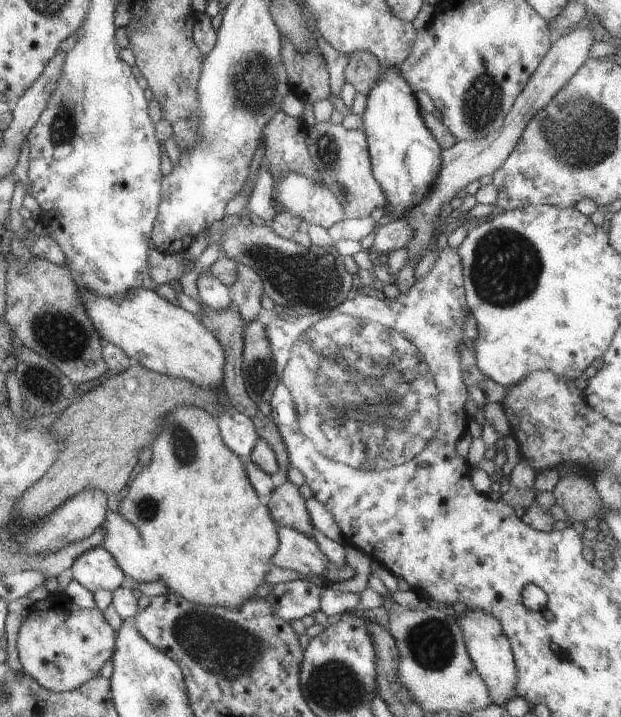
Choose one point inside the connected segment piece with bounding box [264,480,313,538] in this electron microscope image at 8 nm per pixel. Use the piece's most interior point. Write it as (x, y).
(286, 506)

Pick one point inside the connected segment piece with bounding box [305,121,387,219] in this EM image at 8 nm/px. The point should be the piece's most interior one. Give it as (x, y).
(341, 155)

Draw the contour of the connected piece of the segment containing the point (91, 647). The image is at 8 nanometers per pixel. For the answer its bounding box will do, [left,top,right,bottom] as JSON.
[16,594,114,692]

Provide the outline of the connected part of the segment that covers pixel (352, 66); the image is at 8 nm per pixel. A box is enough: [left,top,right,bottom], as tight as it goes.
[343,50,381,96]

